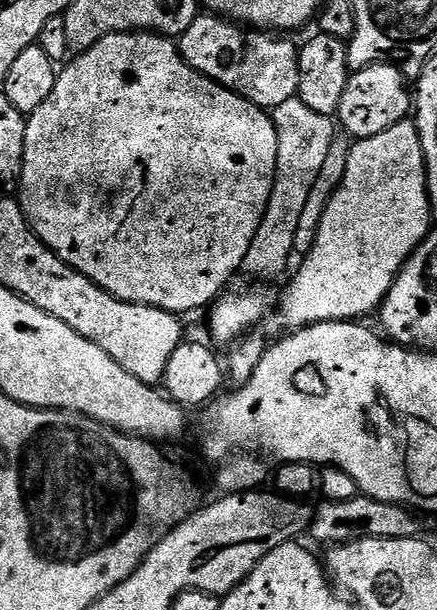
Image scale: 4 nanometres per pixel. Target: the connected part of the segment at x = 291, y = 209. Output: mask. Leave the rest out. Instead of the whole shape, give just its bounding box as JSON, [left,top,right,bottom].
[245,97,337,277]

